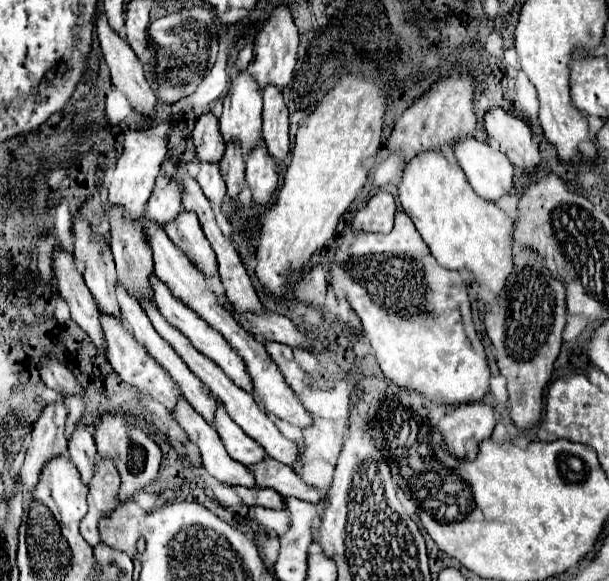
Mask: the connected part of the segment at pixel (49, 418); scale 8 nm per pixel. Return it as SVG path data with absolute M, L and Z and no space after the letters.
M59 394L57 400L49 402L37 422L33 424L31 442L27 446L25 466L21 466L19 482L27 486L27 490L33 490L39 472L45 466L45 462L67 448L65 438L65 422L67 422L67 408L65 408L65 396Z

